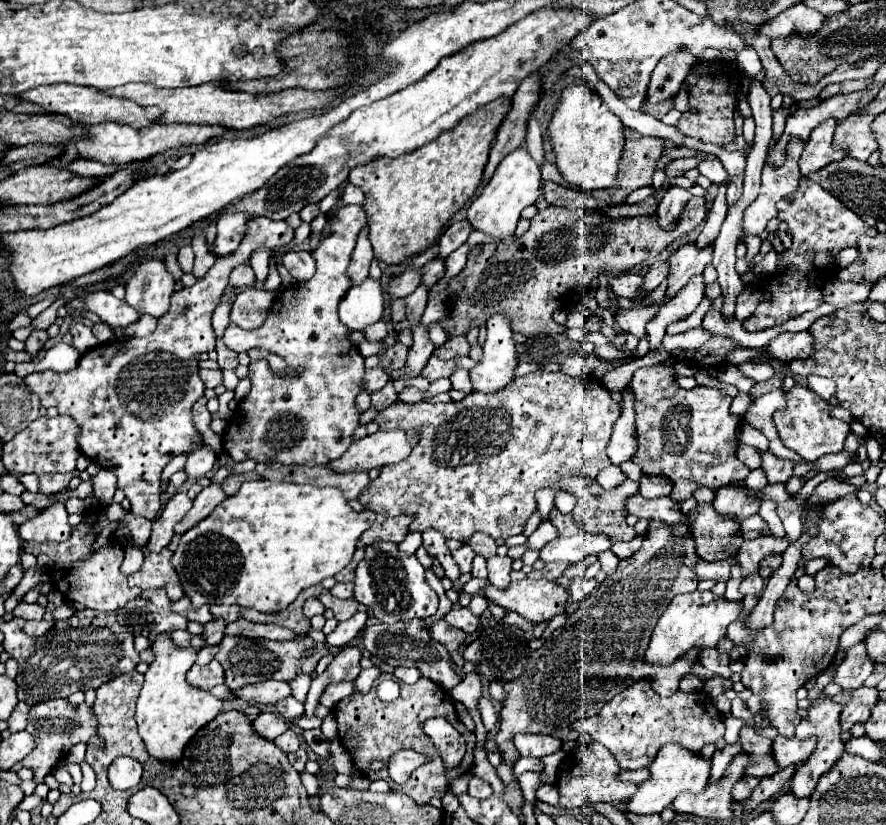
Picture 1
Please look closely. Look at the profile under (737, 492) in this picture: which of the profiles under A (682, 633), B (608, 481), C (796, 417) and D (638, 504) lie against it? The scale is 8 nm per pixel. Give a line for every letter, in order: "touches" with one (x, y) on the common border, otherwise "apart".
A: apart
B: apart
C: apart
D: apart

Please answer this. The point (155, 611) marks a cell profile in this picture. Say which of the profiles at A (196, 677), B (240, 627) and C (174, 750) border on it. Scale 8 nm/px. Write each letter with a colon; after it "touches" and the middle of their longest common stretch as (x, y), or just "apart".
A: apart
B: apart
C: touches (160, 633)

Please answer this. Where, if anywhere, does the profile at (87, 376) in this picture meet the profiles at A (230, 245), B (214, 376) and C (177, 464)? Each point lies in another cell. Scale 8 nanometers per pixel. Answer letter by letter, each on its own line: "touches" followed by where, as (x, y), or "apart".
A: touches (239, 244)
B: touches (201, 379)
C: touches (168, 462)

